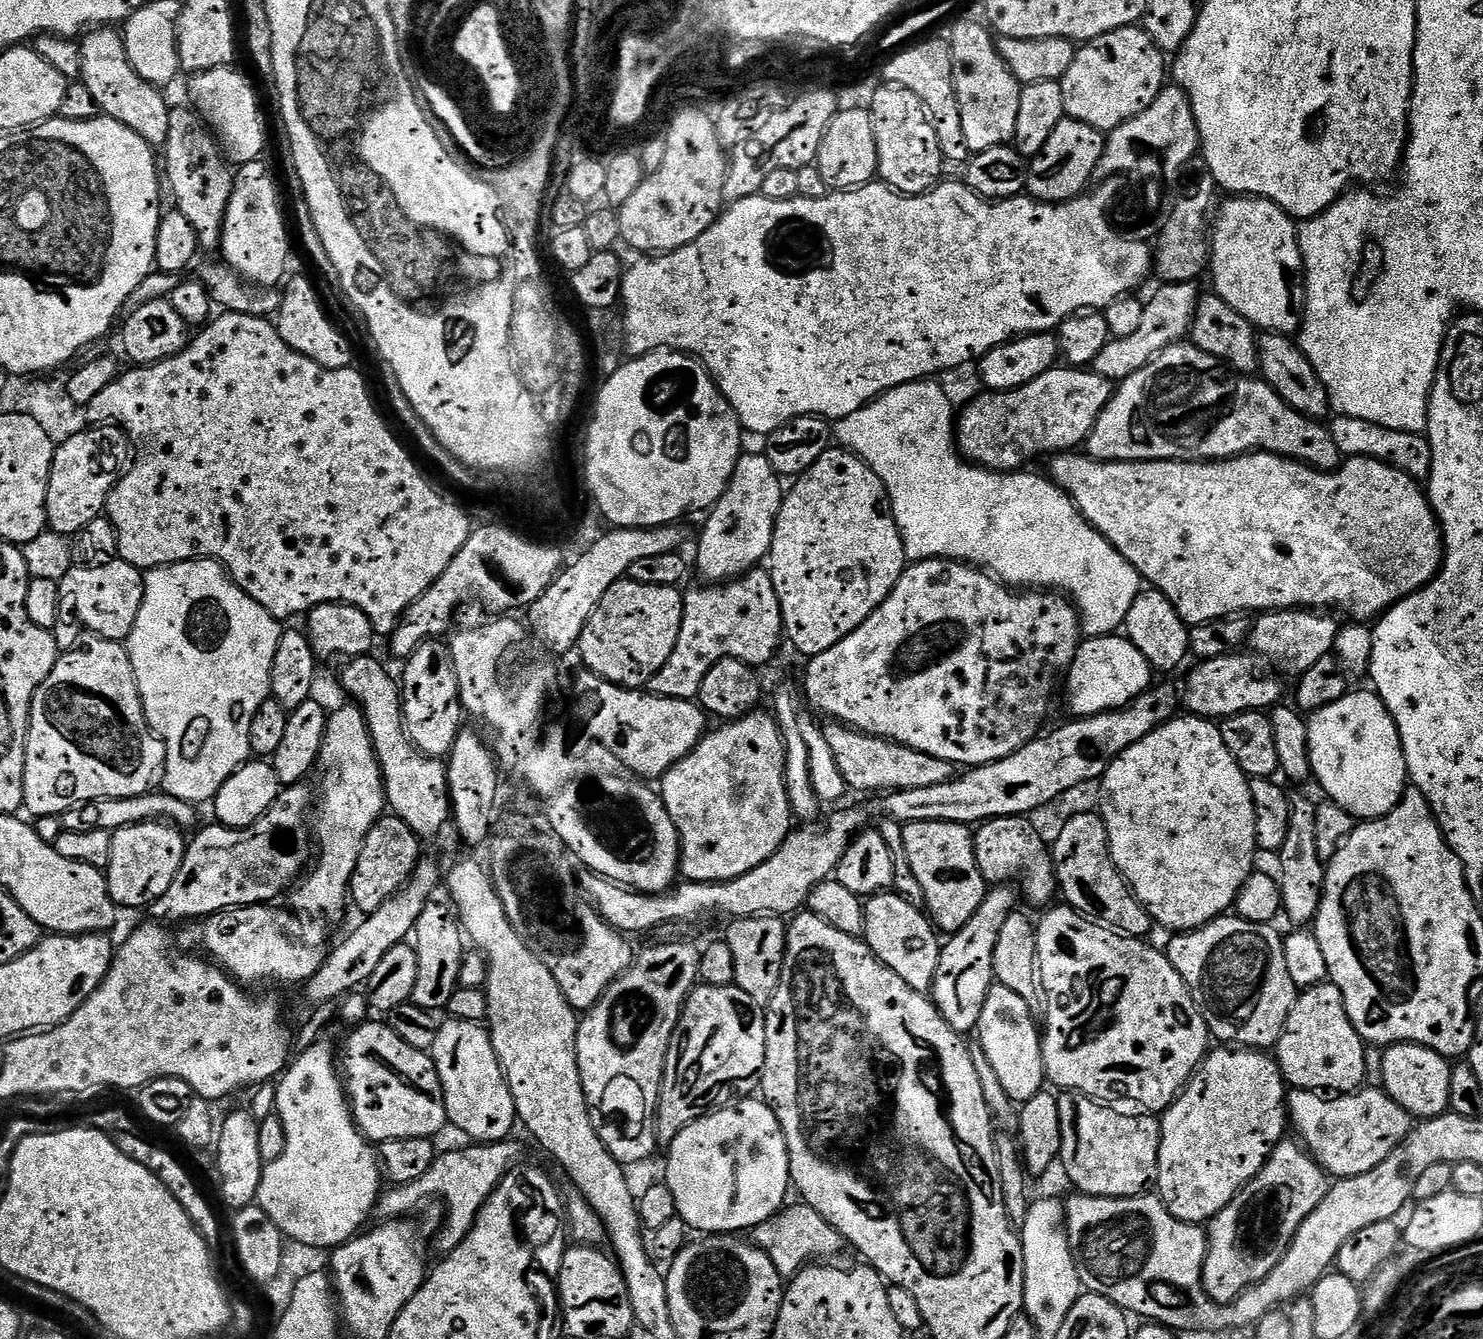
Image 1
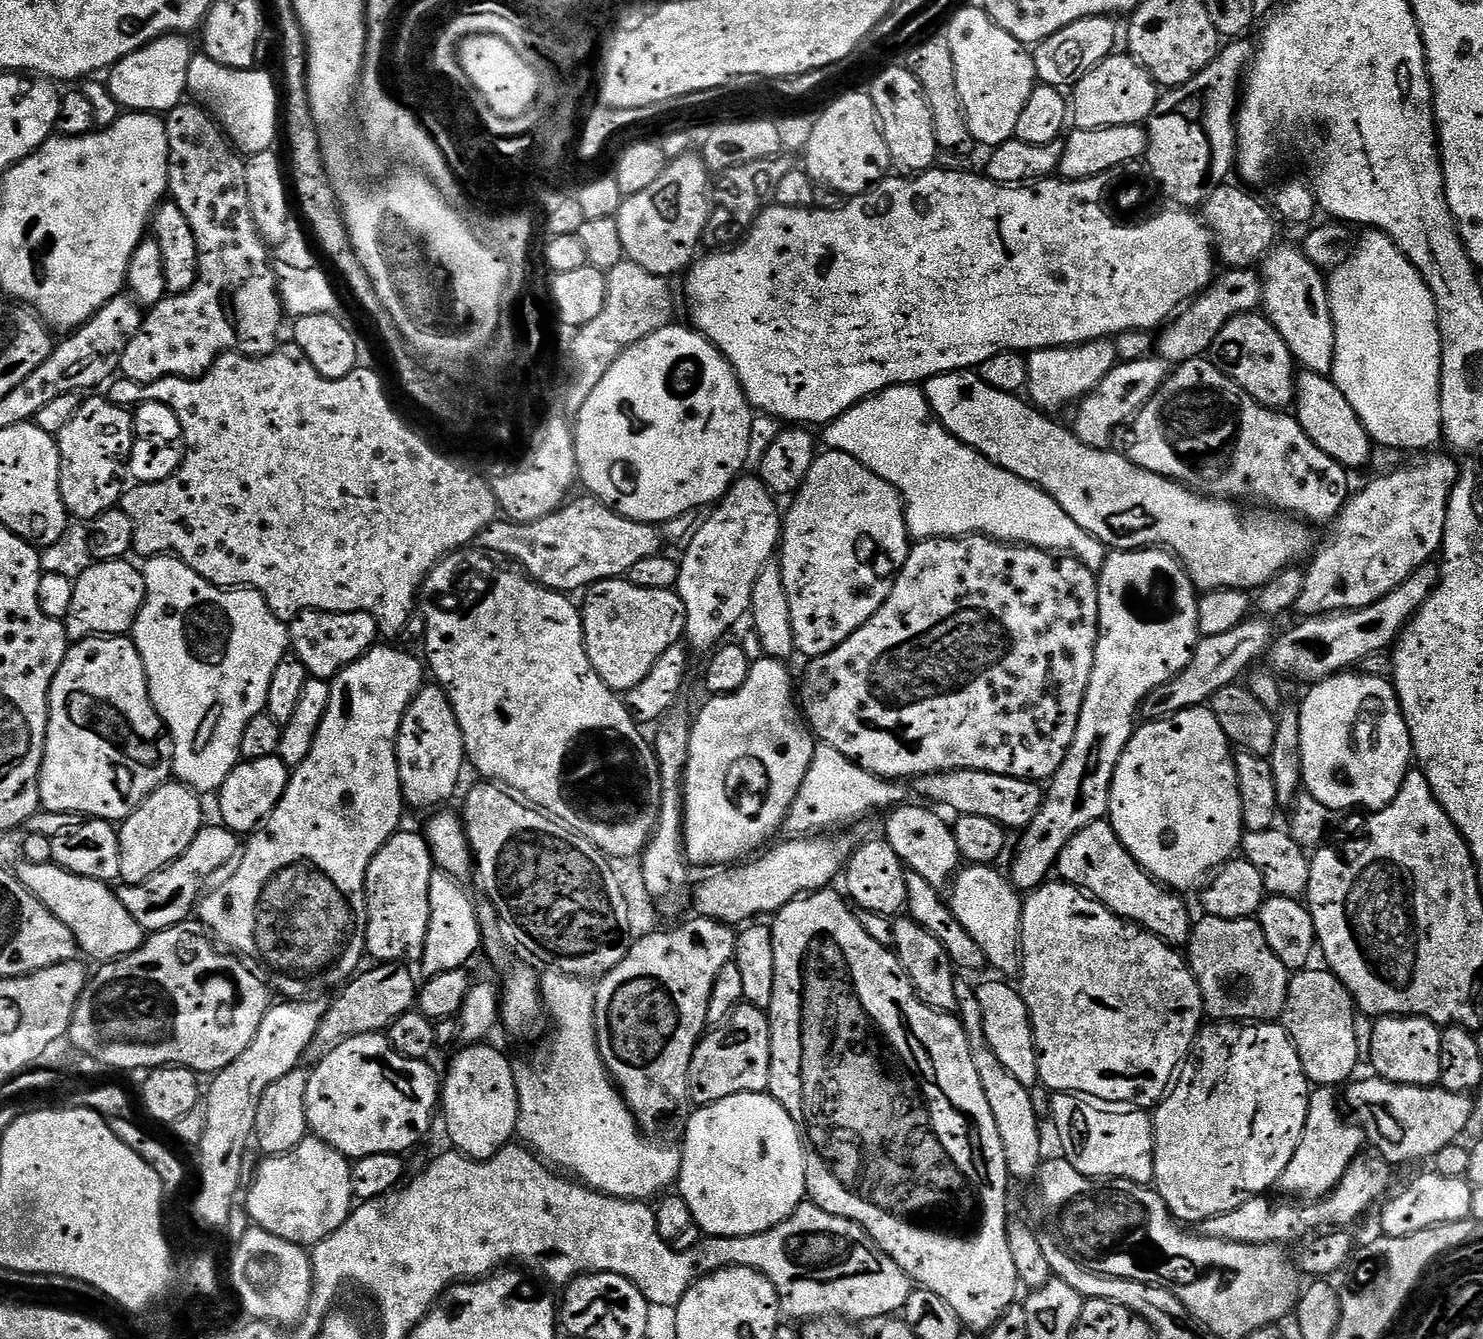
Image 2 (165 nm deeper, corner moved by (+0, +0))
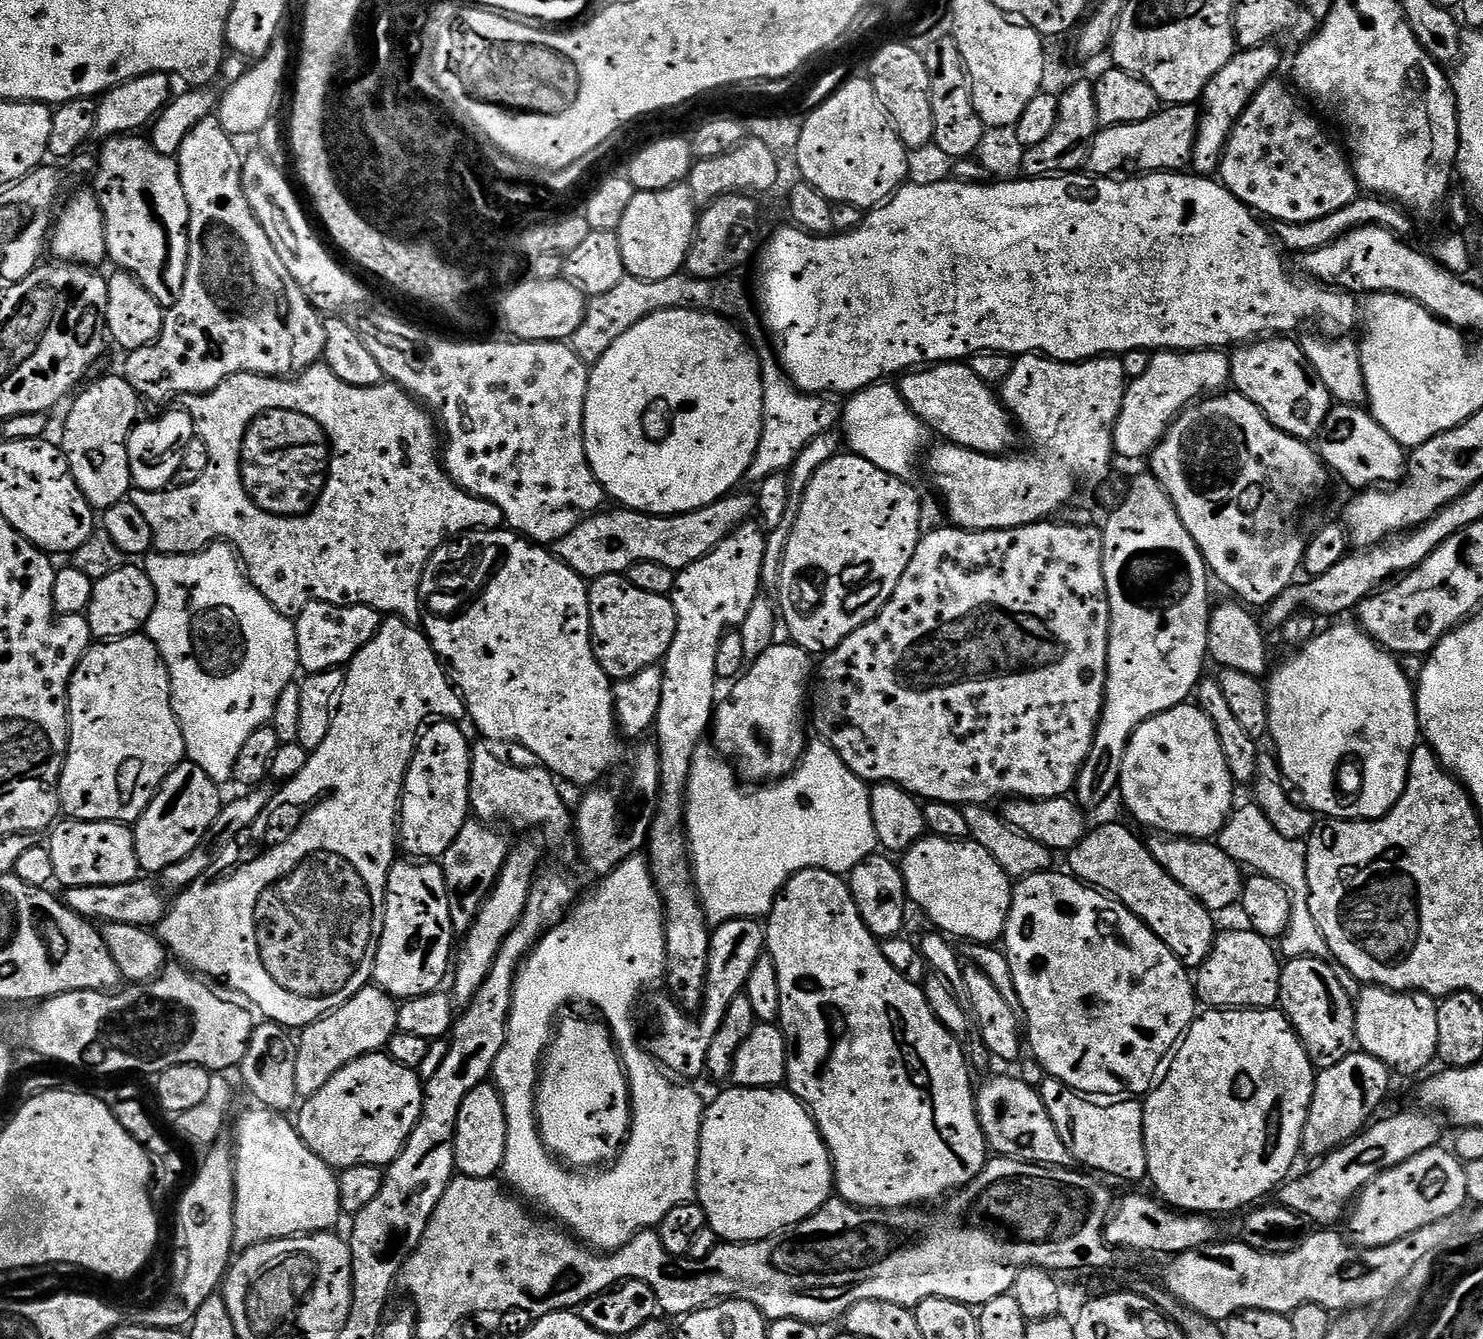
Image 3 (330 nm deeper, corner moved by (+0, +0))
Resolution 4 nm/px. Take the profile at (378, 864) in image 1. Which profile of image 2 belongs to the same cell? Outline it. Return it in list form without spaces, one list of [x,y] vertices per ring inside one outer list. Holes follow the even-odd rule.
[[[397,830],[389,840],[374,854],[370,866],[366,870],[366,882],[364,883],[364,893],[366,894],[366,906],[368,907],[368,925],[366,926],[366,942],[364,947],[369,957],[373,956],[373,961],[383,962],[385,964],[395,964],[397,962],[416,962],[424,955],[426,946],[426,930],[430,926],[430,878],[434,871],[434,861],[432,859],[432,850],[428,847],[428,841],[423,835],[416,832],[404,832]]]

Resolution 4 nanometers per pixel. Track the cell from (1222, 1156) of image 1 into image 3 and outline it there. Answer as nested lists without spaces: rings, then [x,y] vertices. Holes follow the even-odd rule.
[[[1275,1007],[1259,1010],[1201,1011],[1192,1021],[1187,1032],[1184,1033],[1167,1068],[1159,1083],[1142,1100],[1144,1105],[1144,1145],[1146,1146],[1146,1166],[1148,1167],[1147,1179],[1152,1180],[1153,1186],[1156,1187],[1157,1193],[1155,1192],[1155,1195],[1163,1203],[1185,1214],[1217,1214],[1216,1212],[1236,1211],[1239,1213],[1241,1210],[1263,1201],[1260,1199],[1270,1195],[1272,1191],[1273,1195],[1289,1179],[1290,1173],[1288,1171],[1295,1166],[1296,1155],[1298,1157],[1301,1155],[1304,1127],[1316,1085],[1316,1072],[1312,1059],[1306,1054],[1306,1050],[1296,1036],[1295,1030],[1292,1029],[1288,1017]]]

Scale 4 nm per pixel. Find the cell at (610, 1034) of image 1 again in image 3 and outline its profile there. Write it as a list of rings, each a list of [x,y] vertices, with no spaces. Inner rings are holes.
[[[731,920],[715,925],[708,951],[704,1006],[695,1018],[683,1012],[667,994],[653,998],[652,1016],[656,1021],[652,1024],[652,1037],[646,1040],[646,1047],[673,1077],[684,1082],[696,1082],[699,1076],[705,1075],[706,1050],[710,1050],[710,1042],[714,1042],[714,1034],[718,1034],[722,1018],[726,1010],[730,1010],[730,1002],[734,1002],[734,998],[743,993],[750,978],[750,970],[754,970],[754,962],[765,955],[766,932],[758,925],[756,920]]]

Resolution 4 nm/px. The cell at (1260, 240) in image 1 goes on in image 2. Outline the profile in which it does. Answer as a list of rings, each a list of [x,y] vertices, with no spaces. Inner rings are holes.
[[[1283,244],[1273,248],[1264,257],[1258,268],[1264,281],[1263,315],[1267,316],[1269,322],[1274,326],[1274,330],[1278,330],[1278,334],[1282,334],[1282,342],[1286,342],[1293,361],[1301,369],[1328,376],[1332,371],[1332,363],[1334,362],[1334,326],[1330,314],[1325,273],[1315,264],[1310,263],[1308,257],[1299,247],[1291,248],[1290,245]]]

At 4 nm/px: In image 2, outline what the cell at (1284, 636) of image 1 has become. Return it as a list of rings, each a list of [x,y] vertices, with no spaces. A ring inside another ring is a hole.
[[[1432,450],[1409,460],[1391,471],[1377,475],[1377,480],[1370,481],[1357,496],[1355,493],[1344,505],[1334,521],[1336,533],[1333,534],[1332,541],[1316,557],[1311,557],[1312,565],[1307,565],[1302,594],[1298,594],[1295,607],[1297,613],[1301,612],[1301,617],[1355,612],[1358,608],[1370,606],[1400,587],[1400,584],[1411,578],[1423,564],[1429,563],[1435,552],[1437,555],[1441,551],[1448,499],[1453,485],[1456,484],[1457,461],[1451,455],[1443,456],[1440,450]]]

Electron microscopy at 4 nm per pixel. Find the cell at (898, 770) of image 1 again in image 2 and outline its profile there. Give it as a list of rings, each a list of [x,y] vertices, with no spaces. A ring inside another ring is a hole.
[[[954,770],[915,777],[914,792],[917,797],[924,799],[921,801],[941,809],[949,808],[956,816],[978,814],[978,818],[990,818],[990,822],[998,822],[1006,830],[1023,830],[1034,818],[1034,814],[1038,814],[1044,801],[1045,789],[1035,780],[1010,778],[982,770]]]

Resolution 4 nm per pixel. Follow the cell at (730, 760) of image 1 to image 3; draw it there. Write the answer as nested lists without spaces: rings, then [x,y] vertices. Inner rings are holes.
[[[775,642],[747,667],[747,670],[731,685],[733,688],[728,698],[716,706],[712,723],[715,742],[713,745],[723,757],[733,760],[743,779],[754,780],[756,784],[775,782],[795,771],[803,760],[808,745],[806,697],[814,670],[814,662],[812,664],[811,660],[813,660],[811,655],[804,648],[791,642],[785,644]]]

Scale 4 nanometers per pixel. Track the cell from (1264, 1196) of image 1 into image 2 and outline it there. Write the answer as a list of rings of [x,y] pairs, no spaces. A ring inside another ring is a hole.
[[[1316,1086],[1308,1093],[1306,1126],[1302,1130],[1298,1150],[1294,1158],[1290,1158],[1290,1166],[1286,1166],[1278,1185],[1279,1191],[1288,1195],[1285,1197],[1311,1202],[1329,1196],[1338,1186],[1338,1182],[1342,1182],[1342,1174],[1346,1174],[1353,1158],[1365,1151],[1363,1130],[1347,1115],[1344,1117],[1340,1113],[1340,1104],[1332,1092],[1335,1091],[1331,1087]]]

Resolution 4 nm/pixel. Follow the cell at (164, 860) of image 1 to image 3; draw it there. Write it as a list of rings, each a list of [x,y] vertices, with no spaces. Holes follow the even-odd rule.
[[[191,762],[180,764],[160,784],[160,789],[146,806],[144,813],[134,825],[138,862],[145,873],[163,873],[166,866],[186,858],[202,842],[206,830],[218,818],[221,804],[215,782],[202,770],[202,766]]]

